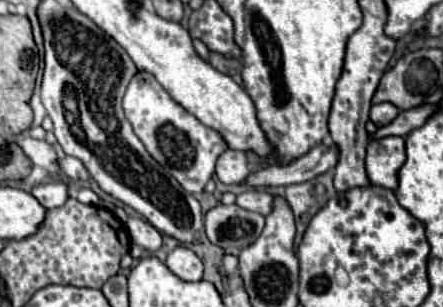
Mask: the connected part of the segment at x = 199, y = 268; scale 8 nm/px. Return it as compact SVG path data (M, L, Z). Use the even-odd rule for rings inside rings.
M176 247L168 259L166 259L168 269L178 275L184 281L200 281L202 273L204 273L204 265L198 259L198 255L194 251L190 251L188 247Z

